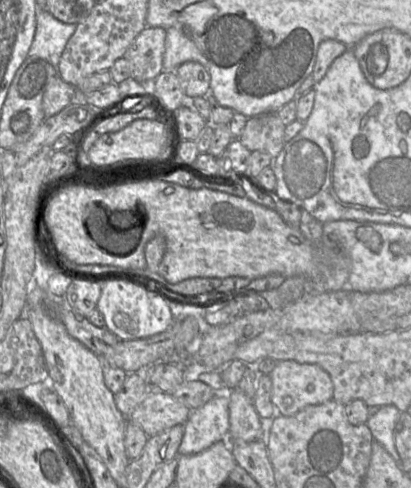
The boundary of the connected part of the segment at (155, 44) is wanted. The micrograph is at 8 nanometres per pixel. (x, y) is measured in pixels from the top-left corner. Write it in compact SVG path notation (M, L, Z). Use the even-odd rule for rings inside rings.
M146 26L124 54L130 63L131 77L138 82L153 81L163 71L166 29Z

